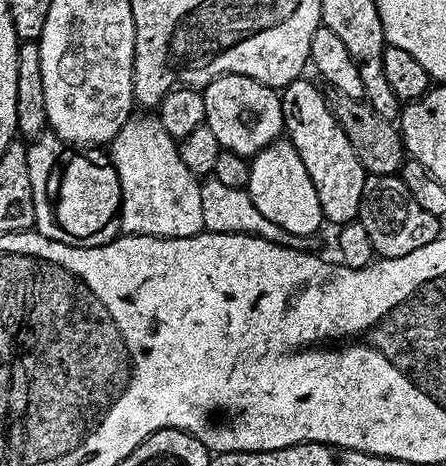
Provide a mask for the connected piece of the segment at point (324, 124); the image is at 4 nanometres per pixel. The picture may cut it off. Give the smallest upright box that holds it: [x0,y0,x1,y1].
[280,78,367,225]

